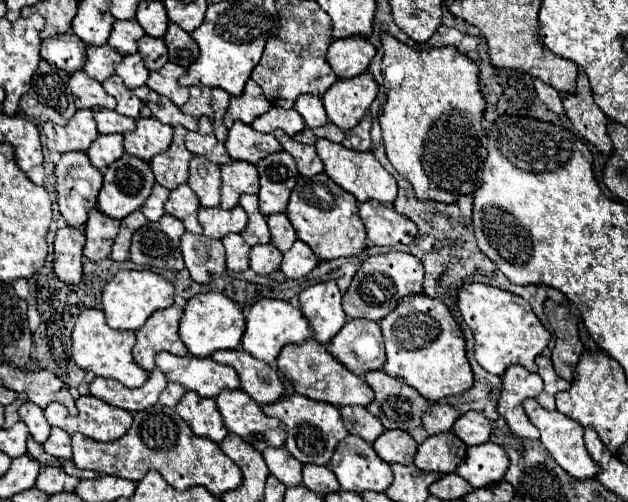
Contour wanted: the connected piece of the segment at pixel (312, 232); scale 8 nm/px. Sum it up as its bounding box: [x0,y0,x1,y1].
[286,173,366,261]

